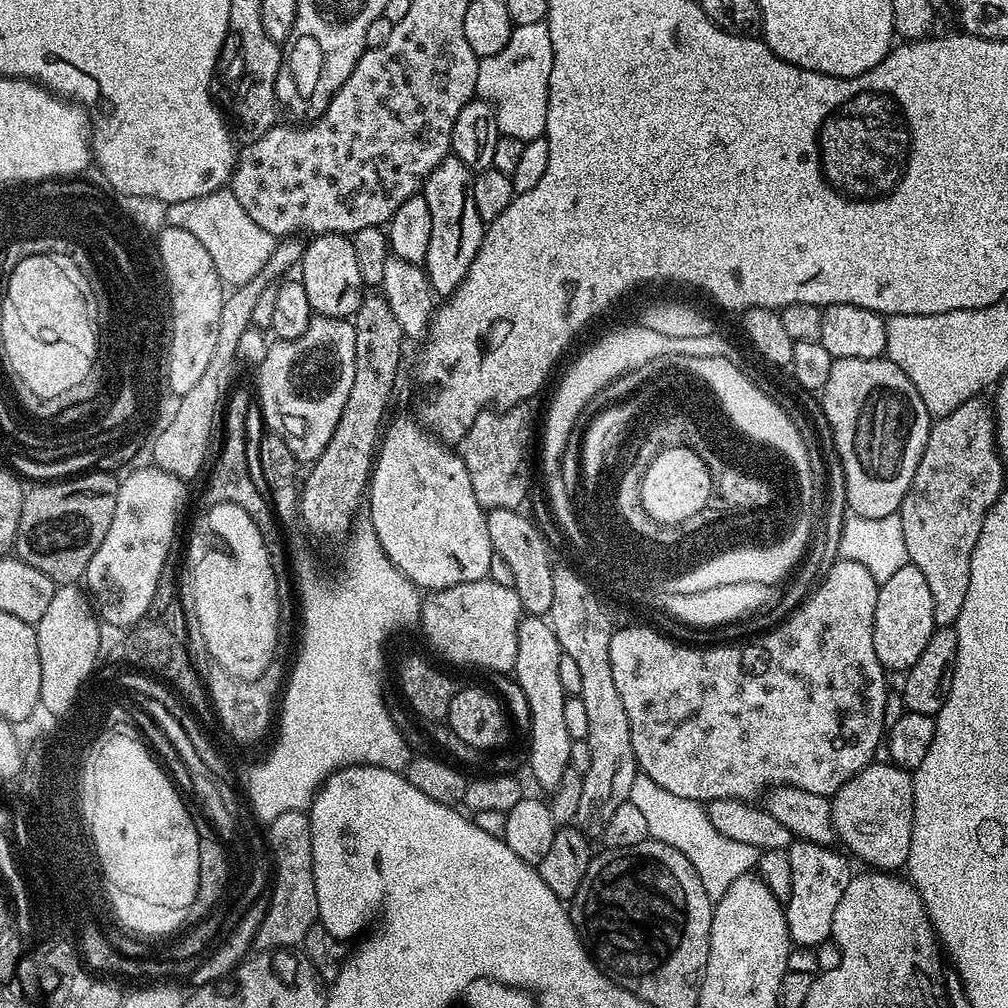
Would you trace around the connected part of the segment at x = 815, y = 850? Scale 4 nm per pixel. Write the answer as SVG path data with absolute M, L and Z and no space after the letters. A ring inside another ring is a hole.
M796 838L786 850L790 860L790 874L793 875L793 890L784 904L784 917L788 923L788 937L792 939L793 945L815 949L816 945L831 937L834 909L842 894L846 894L846 886L854 875L853 869L848 869L847 862L834 849L827 844Z

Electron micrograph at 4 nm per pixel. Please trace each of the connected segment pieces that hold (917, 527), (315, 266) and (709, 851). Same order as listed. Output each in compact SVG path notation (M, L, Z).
M980 398L967 400L933 423L928 431L928 444L920 453L914 478L900 504L899 516L908 558L918 570L922 570L926 586L930 586L930 598L934 598L934 622L938 626L955 625L958 614L962 614L962 602L966 602L966 590L970 590L970 558L976 549L984 516L1006 487L1005 465L996 446L994 412L982 401Z
M320 234L313 240L316 241L305 247L304 258L298 265L298 279L304 285L306 298L310 298L313 313L341 318L354 317L365 298L366 289L362 274L358 274L358 262L354 258L351 239L344 234Z
M638 774L627 803L638 806L642 819L648 827L649 837L658 842L666 842L666 846L674 846L694 866L698 878L702 878L702 886L706 894L714 902L734 886L739 876L747 876L759 865L761 849L746 846L746 842L734 842L734 838L726 838L714 828L714 822L708 817L707 807L699 800L678 798L678 794L670 794L670 790L662 790L658 782L649 776Z

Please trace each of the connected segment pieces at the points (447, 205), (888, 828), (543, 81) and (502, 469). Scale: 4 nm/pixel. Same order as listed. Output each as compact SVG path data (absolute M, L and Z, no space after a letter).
M447 155L444 161L428 175L422 185L426 206L430 206L430 250L426 250L423 267L427 271L431 289L437 297L446 298L464 280L468 267L484 240L485 221L481 220L474 206L472 193L473 169L467 168L454 155Z
M873 762L866 765L861 772L855 772L839 790L831 797L830 803L832 805L832 827L836 829L836 835L839 843L844 843L854 855L860 860L865 860L866 865L871 866L876 870L900 870L907 865L908 855L910 854L910 840L912 838L912 777L905 769L896 767L891 762Z
M530 22L530 26L515 25L510 42L506 42L498 54L480 60L476 91L496 109L496 121L503 135L525 142L544 136L553 62L554 50L550 46L550 30L545 22Z
M523 403L517 404L514 408L480 412L478 418L474 418L470 430L464 436L462 455L466 470L470 474L470 486L474 490L474 498L478 498L478 502L486 510L497 508L519 509L520 503L524 499L524 503L529 499L528 459L532 456L532 412L528 407L527 403Z

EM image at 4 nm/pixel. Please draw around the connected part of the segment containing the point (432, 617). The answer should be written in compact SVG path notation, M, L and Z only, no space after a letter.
M490 579L475 580L465 584L455 584L449 588L433 591L432 596L420 606L419 631L424 631L428 644L444 660L452 664L469 664L472 668L489 668L492 672L511 673L516 666L518 640L516 627L522 619L520 599L515 588L498 586L498 582Z

